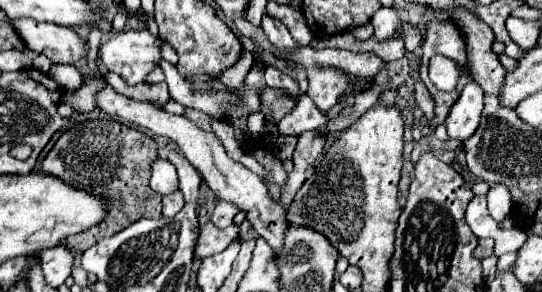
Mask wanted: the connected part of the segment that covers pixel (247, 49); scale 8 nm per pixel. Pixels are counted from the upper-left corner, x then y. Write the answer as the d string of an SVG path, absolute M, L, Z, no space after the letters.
M241 42L243 50L239 61L234 64L230 69L223 72L215 79L221 81L226 86L240 89L244 86L244 80L252 68L253 56L251 49L253 49L253 42Z

